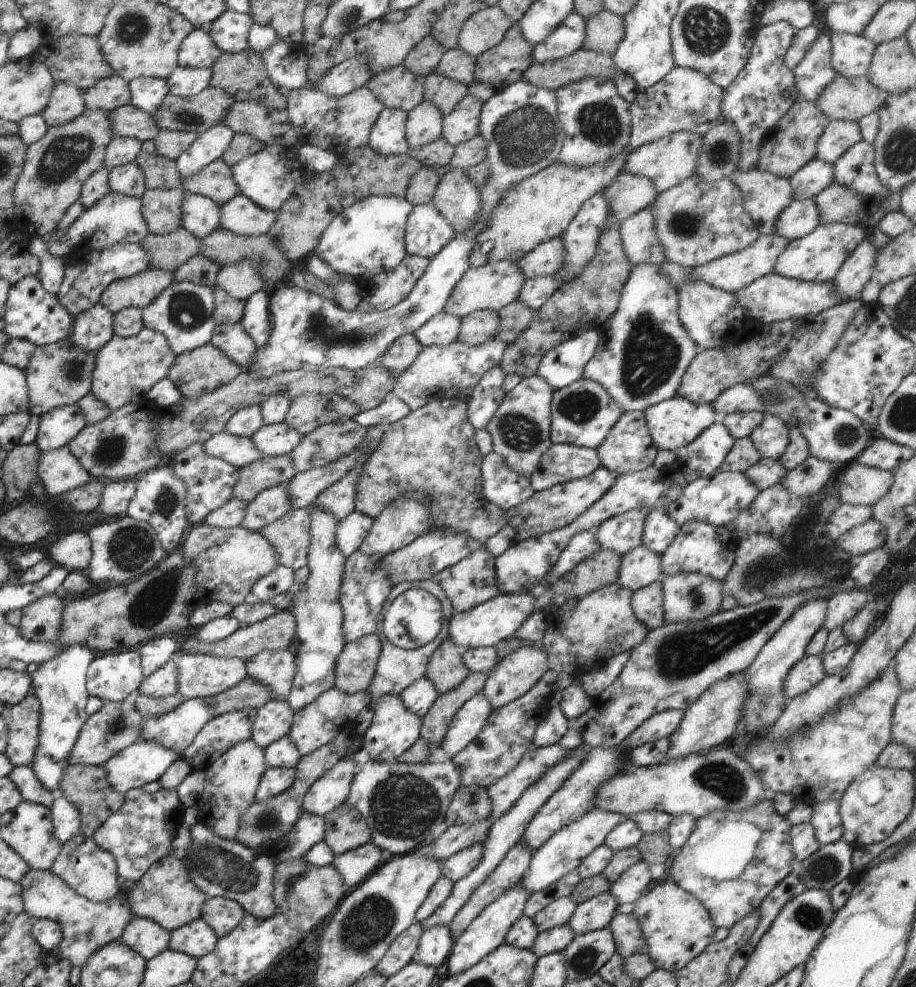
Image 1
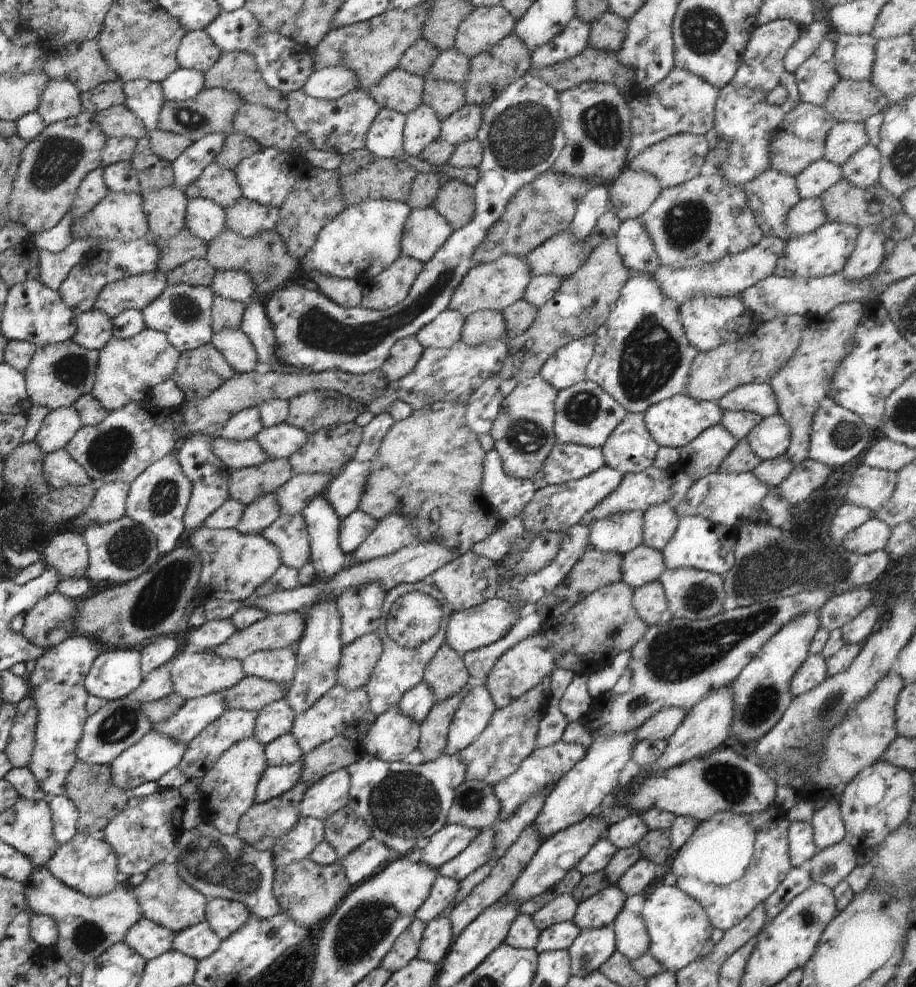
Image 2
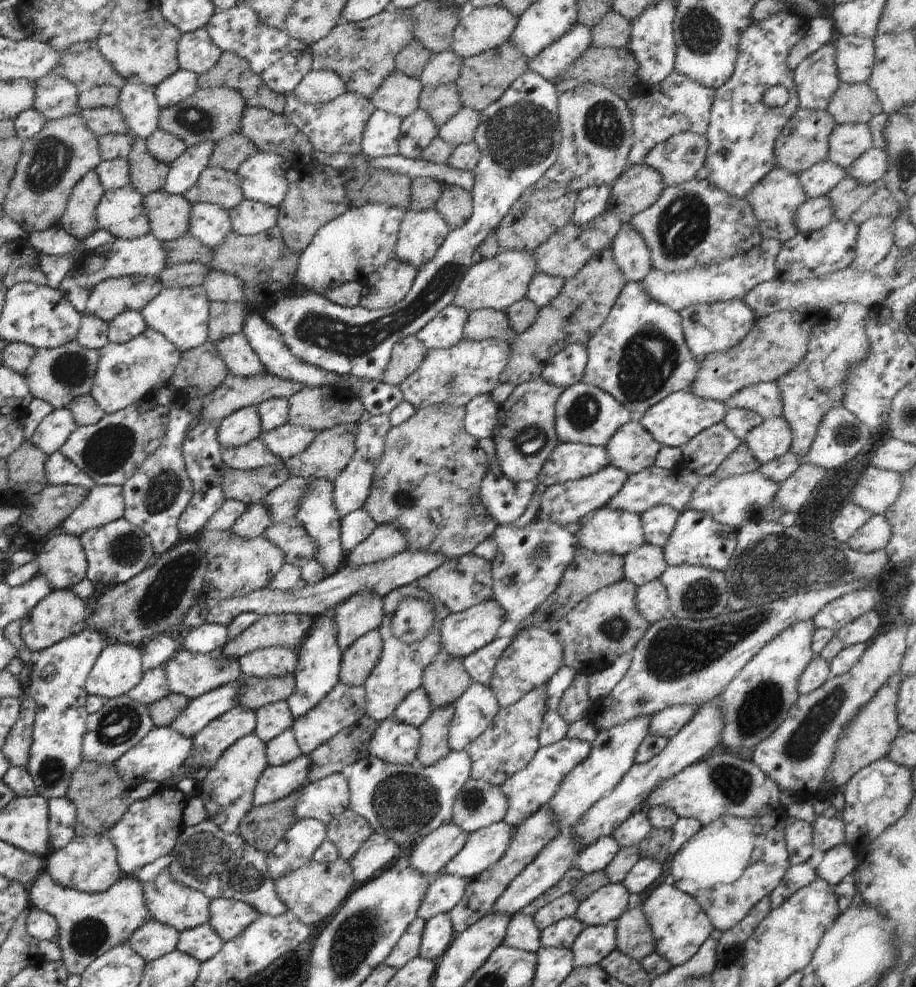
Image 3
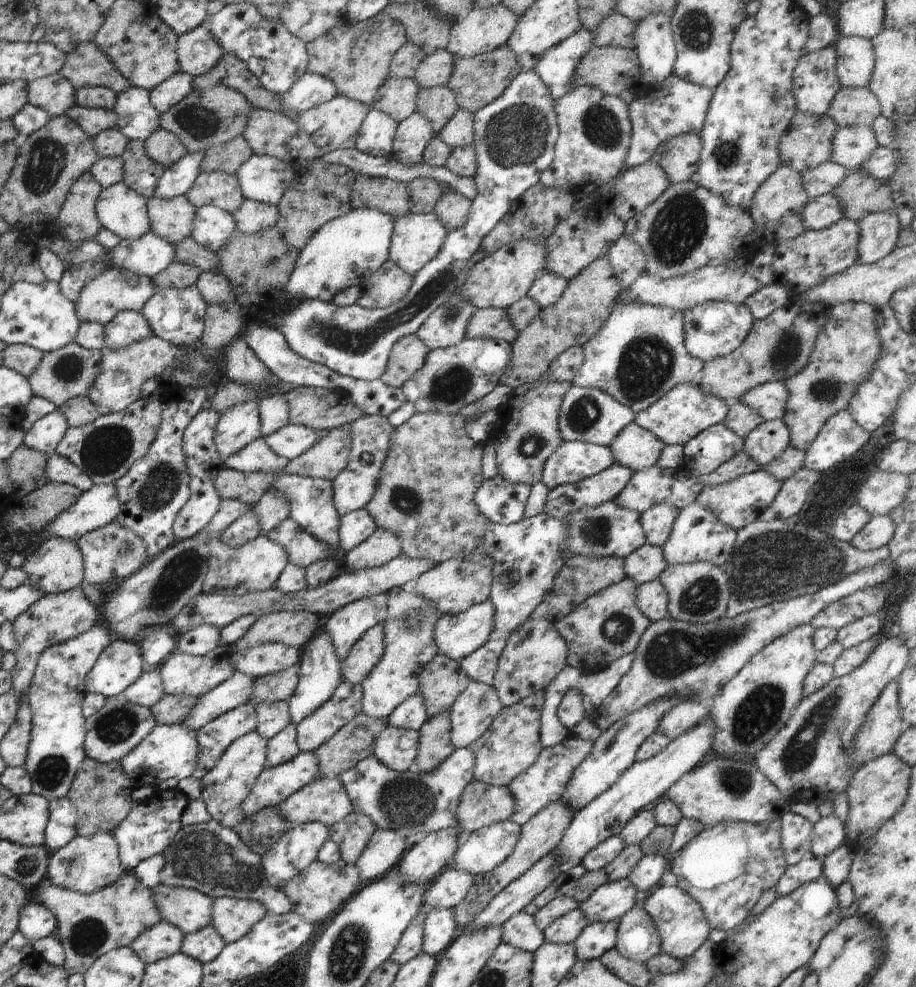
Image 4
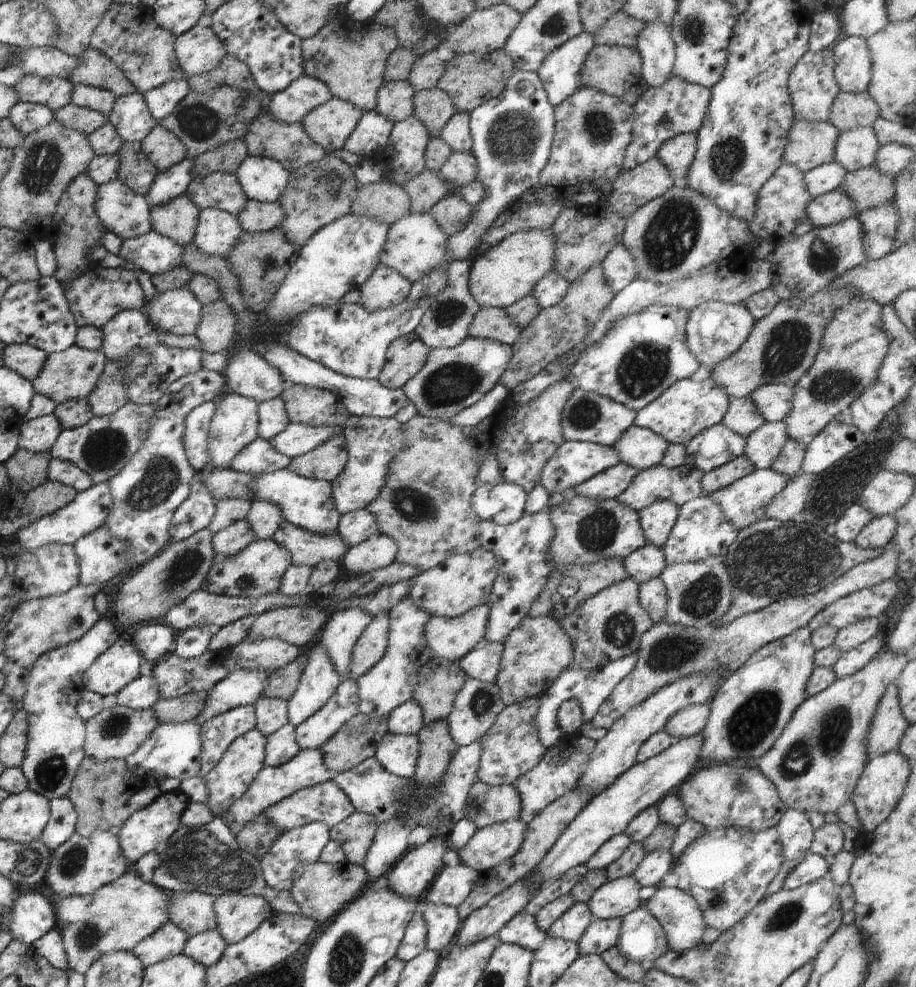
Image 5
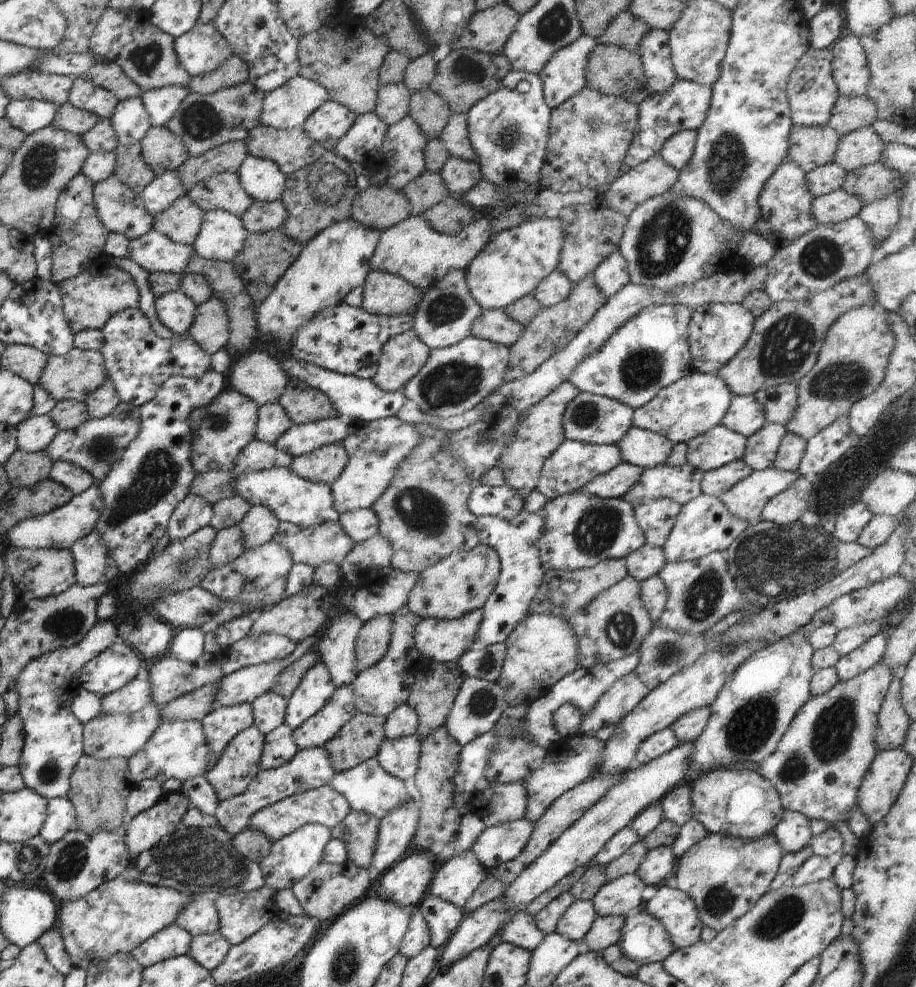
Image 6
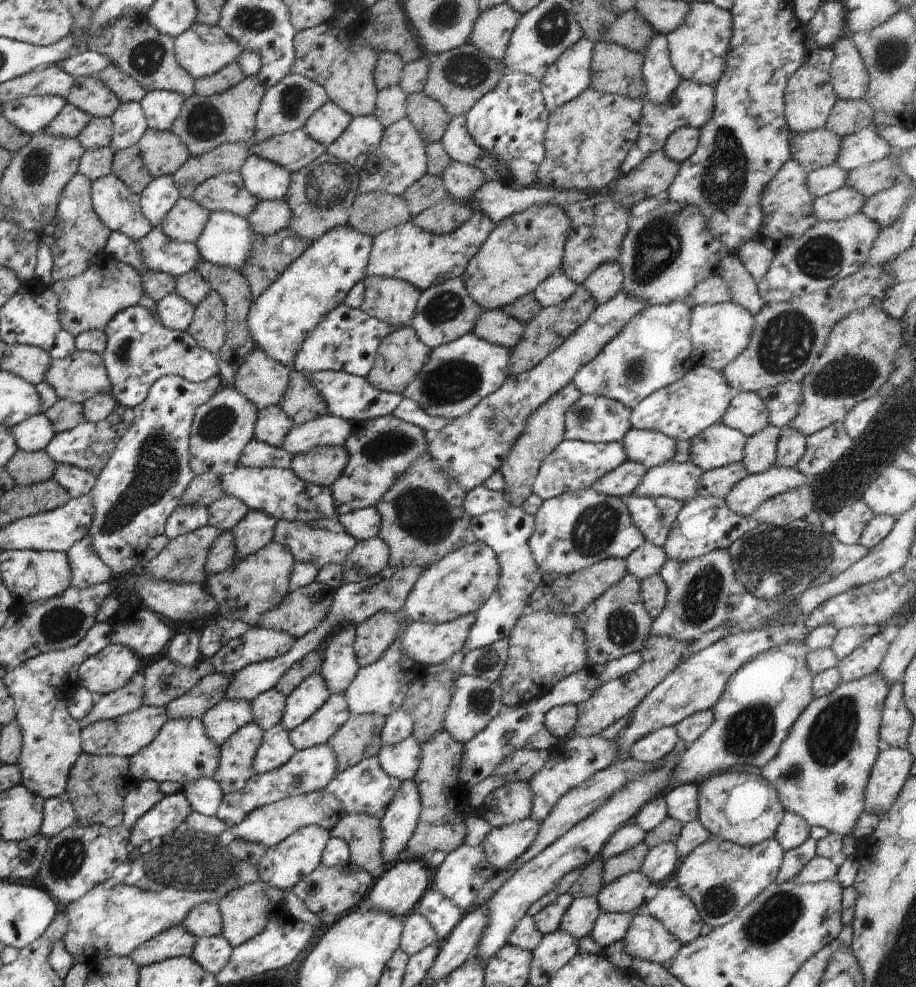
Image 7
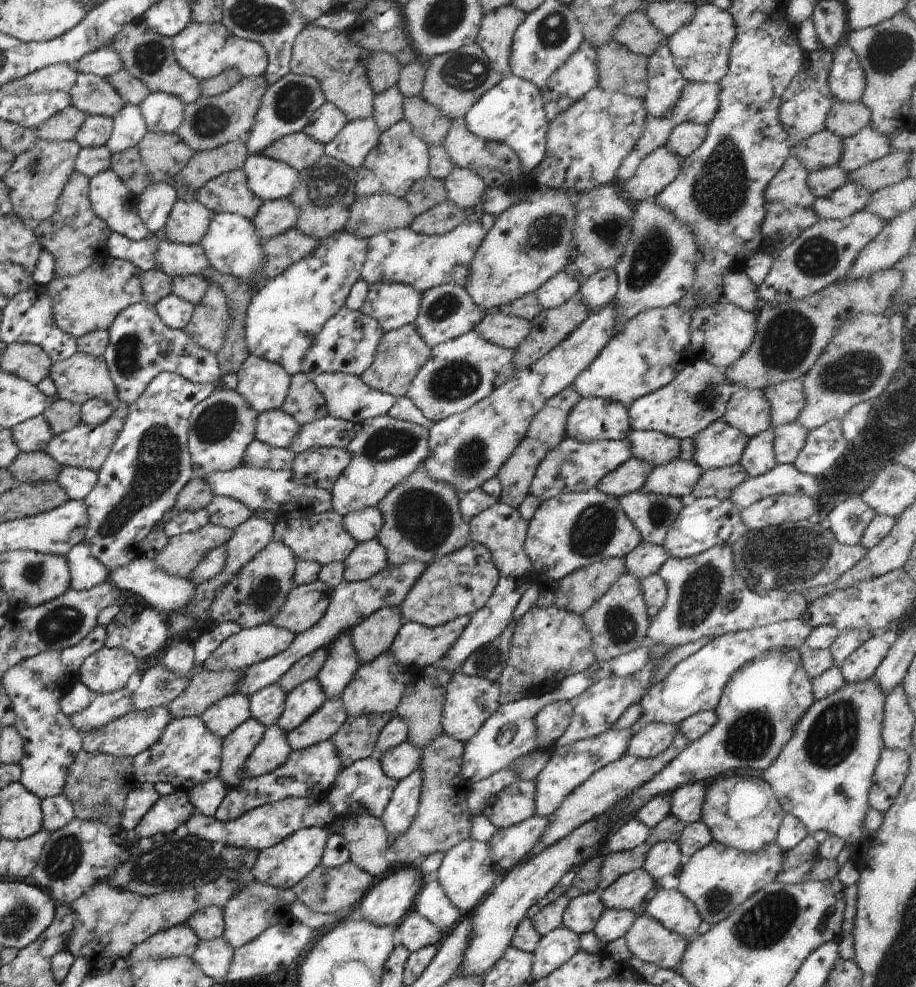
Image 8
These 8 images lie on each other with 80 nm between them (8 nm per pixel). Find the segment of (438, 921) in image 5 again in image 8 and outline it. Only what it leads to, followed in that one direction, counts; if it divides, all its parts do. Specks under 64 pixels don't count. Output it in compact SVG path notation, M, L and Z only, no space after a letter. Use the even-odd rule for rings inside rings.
M435 877L425 880L420 892L414 898L413 911L432 922L445 936L465 916L444 893Z

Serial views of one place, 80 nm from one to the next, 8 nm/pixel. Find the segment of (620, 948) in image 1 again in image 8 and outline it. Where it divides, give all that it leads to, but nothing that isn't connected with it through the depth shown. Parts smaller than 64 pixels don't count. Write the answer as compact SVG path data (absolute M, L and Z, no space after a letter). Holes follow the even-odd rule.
M647 914L638 916L634 920L624 938L633 957L646 962L646 964L654 964L658 968L664 968L664 970L674 970L676 968L676 964L684 956L684 950L686 950L690 941L688 938L680 936L680 934L667 930L660 922Z

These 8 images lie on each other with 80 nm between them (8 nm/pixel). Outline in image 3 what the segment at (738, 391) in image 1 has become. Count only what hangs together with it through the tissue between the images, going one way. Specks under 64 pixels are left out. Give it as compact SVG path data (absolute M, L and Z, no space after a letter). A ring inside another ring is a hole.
M760 383L736 392L723 402L728 409L746 409L756 412L763 420L782 417L783 402L776 383Z

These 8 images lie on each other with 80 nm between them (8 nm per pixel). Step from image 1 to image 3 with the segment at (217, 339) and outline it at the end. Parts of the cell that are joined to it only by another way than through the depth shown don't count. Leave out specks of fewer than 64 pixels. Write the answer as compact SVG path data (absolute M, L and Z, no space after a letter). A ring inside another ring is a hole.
M242 333L226 336L215 343L215 348L224 362L228 374L240 378L254 378L266 374L266 368L250 348Z

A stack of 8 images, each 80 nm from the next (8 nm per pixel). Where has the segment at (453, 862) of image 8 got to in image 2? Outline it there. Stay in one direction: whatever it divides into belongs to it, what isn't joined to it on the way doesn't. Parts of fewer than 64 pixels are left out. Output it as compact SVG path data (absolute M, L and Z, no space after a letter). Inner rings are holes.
M438 874L432 885L430 894L416 911L415 918L428 923L436 919L439 914L454 900L460 883L457 880Z

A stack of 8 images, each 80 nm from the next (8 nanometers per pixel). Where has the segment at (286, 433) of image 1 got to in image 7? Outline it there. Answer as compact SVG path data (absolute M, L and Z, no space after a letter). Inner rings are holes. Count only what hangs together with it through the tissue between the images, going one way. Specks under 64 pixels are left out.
M327 415L302 425L295 425L284 438L284 448L292 455L300 455L316 447L345 447L353 434L353 424L342 418Z

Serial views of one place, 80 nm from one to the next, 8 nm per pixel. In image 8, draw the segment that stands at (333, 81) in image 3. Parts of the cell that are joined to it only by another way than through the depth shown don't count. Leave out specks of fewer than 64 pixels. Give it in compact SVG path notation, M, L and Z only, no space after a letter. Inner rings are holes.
M290 73L270 85L261 99L250 139L245 144L249 154L260 154L264 148L272 146L276 140L303 131L313 113L326 102L320 81L313 77Z

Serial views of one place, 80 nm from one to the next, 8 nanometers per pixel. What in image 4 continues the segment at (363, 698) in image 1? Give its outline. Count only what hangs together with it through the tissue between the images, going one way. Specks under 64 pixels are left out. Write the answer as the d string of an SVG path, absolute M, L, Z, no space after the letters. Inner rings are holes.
M343 681L332 698L296 725L301 752L316 751L361 713L362 686Z

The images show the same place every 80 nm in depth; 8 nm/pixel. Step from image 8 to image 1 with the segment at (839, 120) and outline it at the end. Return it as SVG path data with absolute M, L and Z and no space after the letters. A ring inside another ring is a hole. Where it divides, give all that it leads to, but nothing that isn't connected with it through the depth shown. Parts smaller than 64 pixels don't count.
M837 74L813 103L830 121L858 122L866 115L876 113L888 95L866 77L846 78Z

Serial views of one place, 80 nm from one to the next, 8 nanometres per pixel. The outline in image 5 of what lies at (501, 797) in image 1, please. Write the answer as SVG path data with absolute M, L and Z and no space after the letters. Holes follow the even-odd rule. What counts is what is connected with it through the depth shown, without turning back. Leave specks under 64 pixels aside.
M581 734L567 736L558 745L548 749L538 766L534 766L530 772L520 776L520 779L513 784L514 788L520 792L520 800L522 800L519 820L530 823L540 812L544 811L544 808L548 807L548 804L558 800L568 791L576 789L578 780L580 780L584 767L592 756L596 744L596 741L589 740Z

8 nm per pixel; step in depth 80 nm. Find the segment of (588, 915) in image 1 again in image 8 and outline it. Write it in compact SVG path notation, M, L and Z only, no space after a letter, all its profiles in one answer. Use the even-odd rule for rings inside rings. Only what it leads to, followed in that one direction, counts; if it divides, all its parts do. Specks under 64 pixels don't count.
M643 868L634 870L629 874L620 876L611 886L600 891L600 899L605 909L628 910L632 911L634 906L640 906L650 890L655 888L655 881L652 876Z

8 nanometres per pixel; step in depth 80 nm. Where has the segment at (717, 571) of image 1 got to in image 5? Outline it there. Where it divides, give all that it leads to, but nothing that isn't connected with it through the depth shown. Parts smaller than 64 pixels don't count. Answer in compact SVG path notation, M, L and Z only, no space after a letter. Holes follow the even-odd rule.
M704 494L694 498L679 508L679 517L676 520L668 541L661 549L667 564L692 563L704 560L708 556L720 556L728 553L728 548L736 540L738 528L724 517L722 508Z

